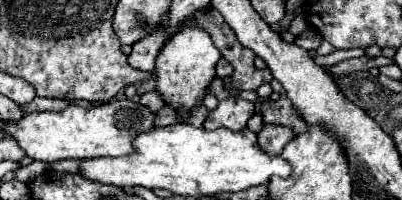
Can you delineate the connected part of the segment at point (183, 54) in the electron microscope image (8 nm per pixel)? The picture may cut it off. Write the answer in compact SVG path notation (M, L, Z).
M189 25L183 27L177 35L173 35L165 47L161 49L157 57L157 91L163 95L165 103L171 105L173 109L185 107L185 111L179 111L181 117L189 115L189 109L197 103L201 103L201 95L205 87L215 79L215 65L221 59L221 53L213 45L209 33L203 27Z

